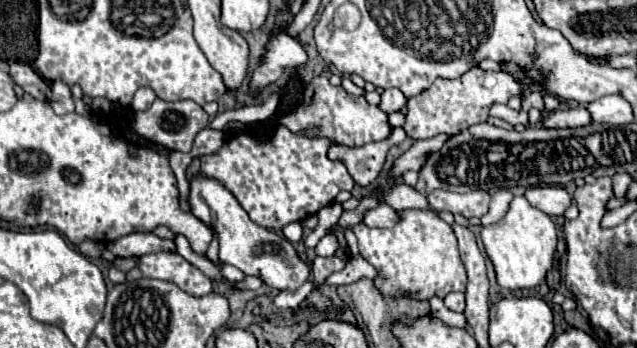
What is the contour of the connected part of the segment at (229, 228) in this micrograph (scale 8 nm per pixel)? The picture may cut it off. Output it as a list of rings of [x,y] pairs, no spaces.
[[[200,174],[194,176],[190,184],[190,206],[192,214],[198,220],[218,232],[220,260],[224,264],[236,266],[246,276],[258,276],[272,290],[296,292],[310,278],[310,264],[300,260],[296,248],[284,236],[254,224],[244,208],[238,204],[238,200],[234,200],[234,196],[226,192],[226,188],[222,188],[222,184],[218,184],[216,180],[206,180]]]

